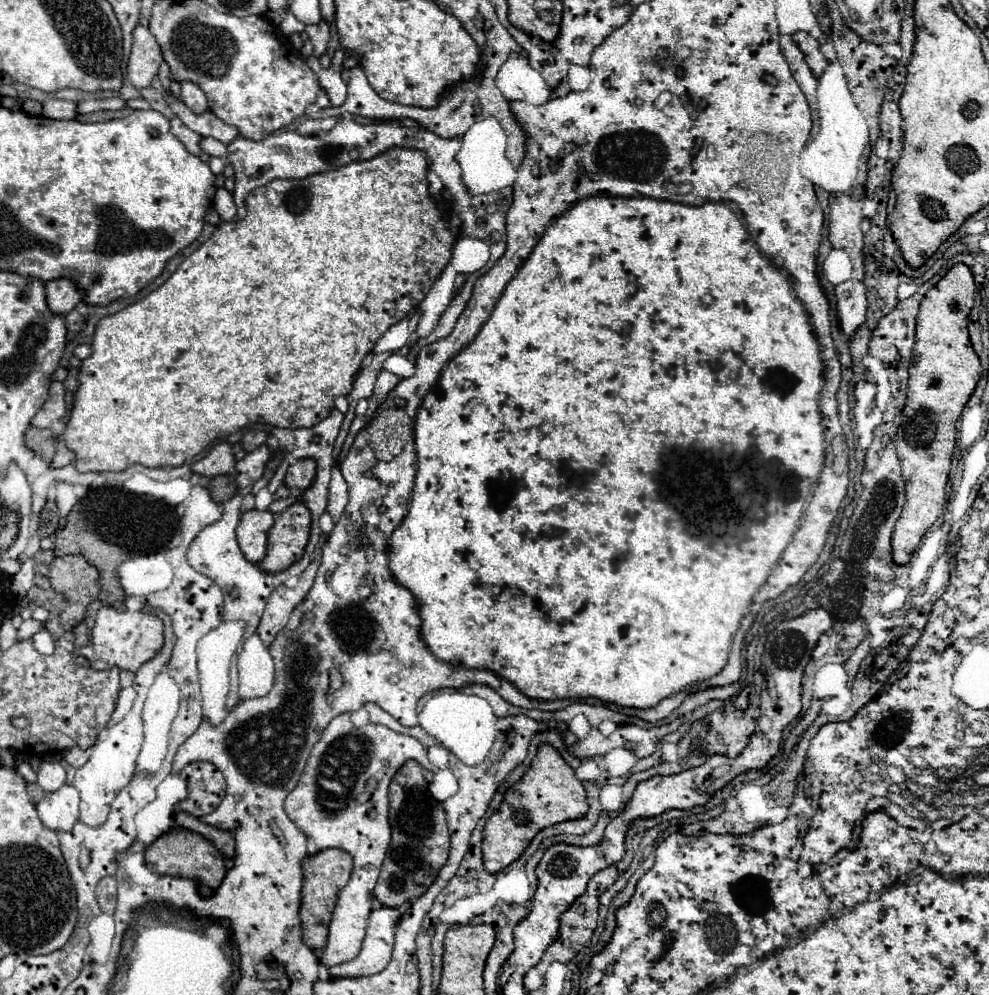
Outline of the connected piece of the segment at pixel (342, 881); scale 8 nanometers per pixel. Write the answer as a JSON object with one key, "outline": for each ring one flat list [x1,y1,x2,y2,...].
{"outline":[[320,850,318,854,306,856,302,860,302,872,304,872,304,886,302,886,300,920,304,944,312,950,322,950,328,940,328,924,332,918,338,892,348,884,352,874,352,856,344,850]]}

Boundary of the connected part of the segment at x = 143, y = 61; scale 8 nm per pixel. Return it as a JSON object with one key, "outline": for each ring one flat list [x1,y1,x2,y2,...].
{"outline":[[142,24,134,28,132,54,128,62,128,82,136,88,146,88,156,78,162,64,162,52,156,38]]}

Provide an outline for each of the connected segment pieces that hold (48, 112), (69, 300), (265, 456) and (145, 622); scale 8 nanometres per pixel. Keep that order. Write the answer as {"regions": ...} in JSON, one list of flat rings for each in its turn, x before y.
{"regions":[[[48,98,42,102,42,116,52,118,52,120,72,120,76,118,76,104]],[[70,278,46,282,46,302,54,314,68,314,82,300,80,288]],[[266,444,256,448,254,452,248,452,242,460,238,460,236,462,238,488,252,486,264,474,270,460,272,460,272,452,270,452,270,448]],[[102,606,96,614,96,628,92,628,92,640,94,640,94,652,96,658,90,664,94,670,108,670,108,668,120,668,136,672,144,662,152,660,156,652,164,646,164,622,146,612,118,612,112,606]]]}

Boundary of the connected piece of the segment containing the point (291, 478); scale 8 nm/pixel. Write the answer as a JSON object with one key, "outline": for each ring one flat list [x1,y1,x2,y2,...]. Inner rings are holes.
{"outline":[[302,458,288,468,284,484,294,490,306,490,312,486,314,478,316,478,316,462,312,458]]}

